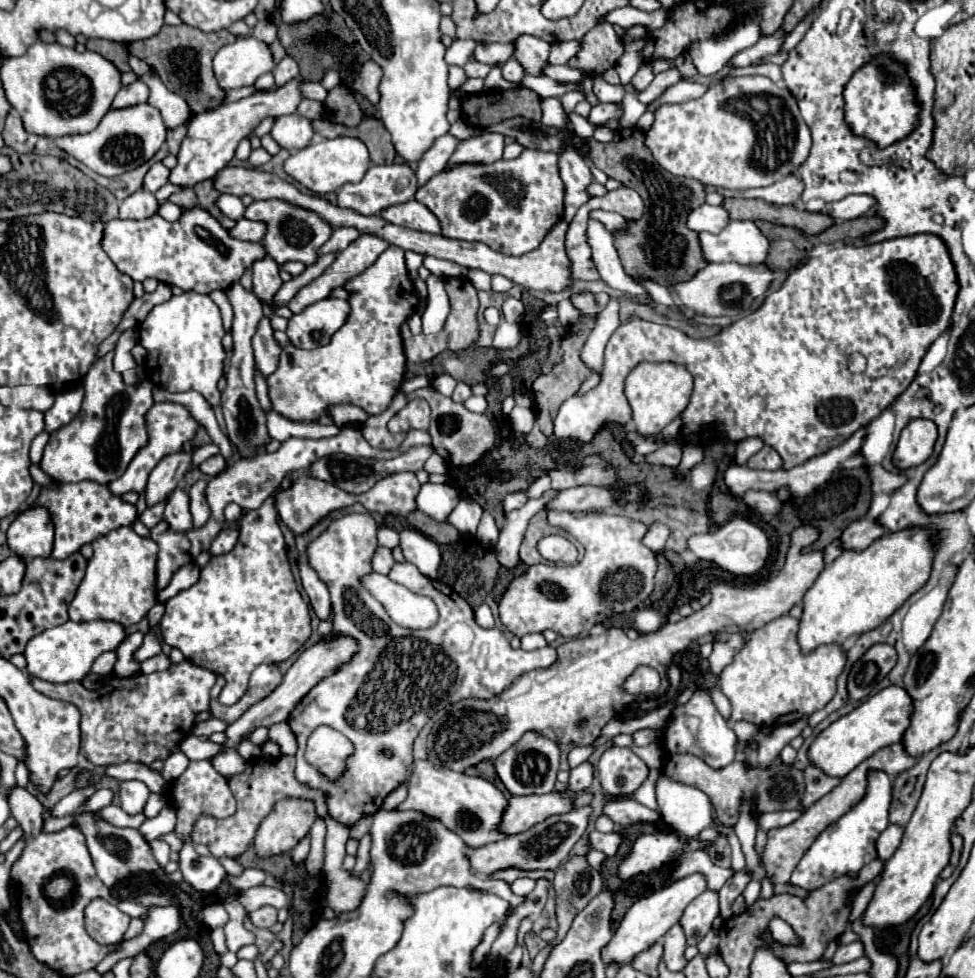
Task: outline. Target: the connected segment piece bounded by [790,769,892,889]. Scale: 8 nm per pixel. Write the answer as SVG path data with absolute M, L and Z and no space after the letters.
M872 769L866 777L866 795L838 821L834 821L830 827L826 827L812 847L804 853L800 863L796 865L790 883L798 885L802 889L818 889L836 877L846 875L848 871L860 871L870 859L876 859L876 839L880 833L888 827L888 809L892 801L892 779L888 773Z

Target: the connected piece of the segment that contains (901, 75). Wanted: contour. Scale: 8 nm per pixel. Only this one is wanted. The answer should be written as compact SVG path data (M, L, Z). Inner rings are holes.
M878 55L874 63L858 69L844 91L846 99L846 121L850 123L856 135L868 137L878 147L888 147L898 139L904 139L914 127L918 119L918 105L914 97L914 89L910 87L910 79L906 69L894 63L888 55Z

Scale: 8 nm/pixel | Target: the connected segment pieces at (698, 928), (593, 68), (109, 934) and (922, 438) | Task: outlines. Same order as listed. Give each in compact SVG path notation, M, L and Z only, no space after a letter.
M704 891L698 895L684 911L680 925L686 935L686 945L698 945L704 935L710 931L714 919L718 917L718 893L716 891Z
M600 23L600 25L596 25L594 29L590 29L590 31L584 35L580 53L578 53L576 57L572 57L572 59L568 61L568 65L584 71L586 75L602 75L606 69L612 69L612 67L616 65L616 61L620 59L622 51L624 51L624 45L622 45L620 37L616 35L614 27L612 27L610 23Z
M94 899L86 907L86 931L94 941L102 945L118 943L126 933L128 923L130 917L104 899Z
M912 419L900 433L892 463L896 469L904 471L924 463L934 449L936 427L928 419Z

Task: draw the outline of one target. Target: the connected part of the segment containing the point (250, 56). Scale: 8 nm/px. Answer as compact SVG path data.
M254 37L224 45L214 57L214 75L220 89L240 89L254 85L256 79L274 69L270 47Z

